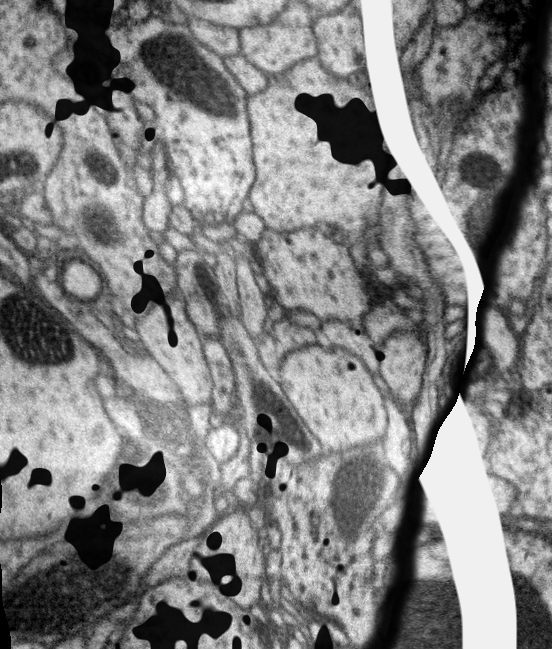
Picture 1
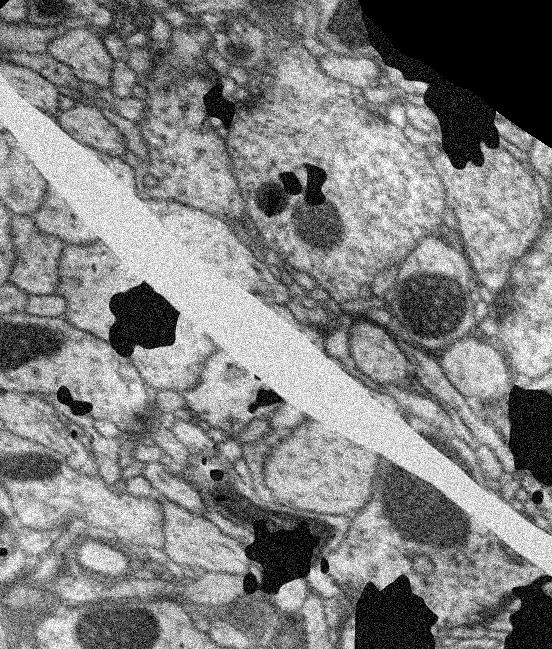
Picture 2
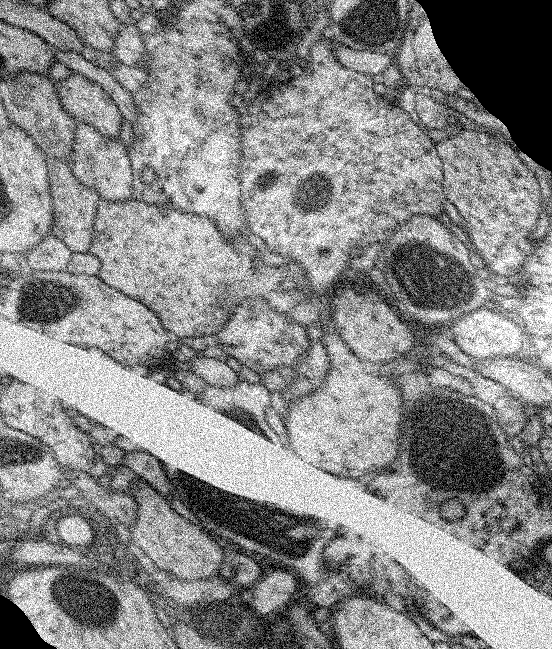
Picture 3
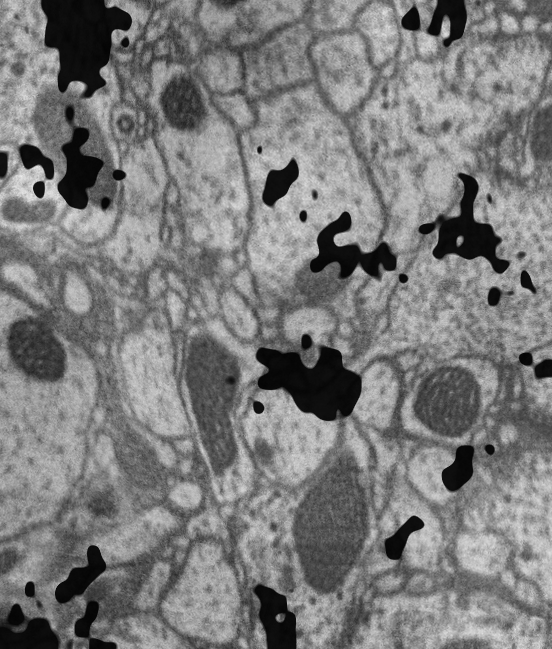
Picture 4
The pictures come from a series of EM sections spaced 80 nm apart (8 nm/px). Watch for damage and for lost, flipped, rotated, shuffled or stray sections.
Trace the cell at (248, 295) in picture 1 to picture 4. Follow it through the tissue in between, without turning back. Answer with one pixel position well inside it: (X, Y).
(240, 316)

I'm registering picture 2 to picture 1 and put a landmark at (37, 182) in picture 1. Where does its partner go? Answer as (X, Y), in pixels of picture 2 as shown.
(12, 524)

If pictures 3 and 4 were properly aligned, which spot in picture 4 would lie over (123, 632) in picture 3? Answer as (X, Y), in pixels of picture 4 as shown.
(43, 396)

